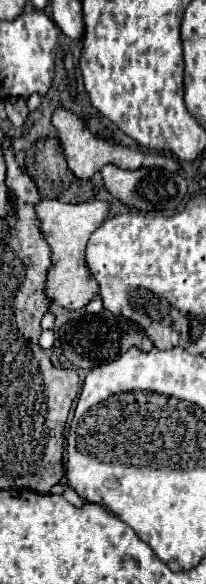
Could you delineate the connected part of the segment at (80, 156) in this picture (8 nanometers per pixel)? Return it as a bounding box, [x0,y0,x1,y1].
[53,108,181,178]

